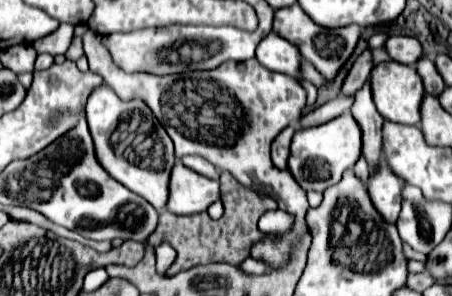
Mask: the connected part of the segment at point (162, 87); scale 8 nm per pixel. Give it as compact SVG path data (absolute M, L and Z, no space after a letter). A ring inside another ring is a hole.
M87 30L83 36L83 46L85 46L85 56L89 60L89 70L97 72L103 76L105 84L111 86L121 100L131 100L131 98L141 98L151 112L155 114L157 120L161 120L161 126L167 130L175 144L175 158L183 158L187 154L197 154L205 160L209 160L217 170L227 170L233 174L233 178L247 186L253 188L255 192L267 192L271 198L277 200L281 210L287 210L295 214L295 226L287 232L281 234L279 240L263 240L263 244L253 246L251 256L257 260L269 262L271 268L285 264L289 260L289 242L297 240L297 236L307 230L305 224L305 212L309 208L307 196L303 188L295 182L293 174L289 170L279 170L269 156L269 146L275 140L275 136L293 120L301 118L301 112L305 108L305 90L297 80L271 72L263 68L255 58L247 62L225 62L215 70L205 70L205 72L185 72L185 74L169 74L169 76L155 76L149 72L123 72L107 52L107 48L101 44L101 36L97 36L93 30Z

